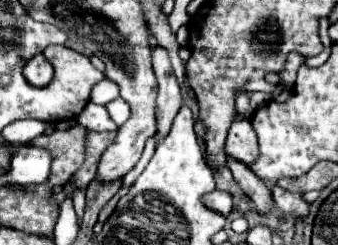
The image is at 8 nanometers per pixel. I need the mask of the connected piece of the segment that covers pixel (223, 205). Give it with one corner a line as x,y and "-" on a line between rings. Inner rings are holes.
214,191
214,193
208,193
208,197
204,199
206,205
210,205
210,209
214,211
222,211
222,213
230,213
232,211
232,199
228,193
224,191

